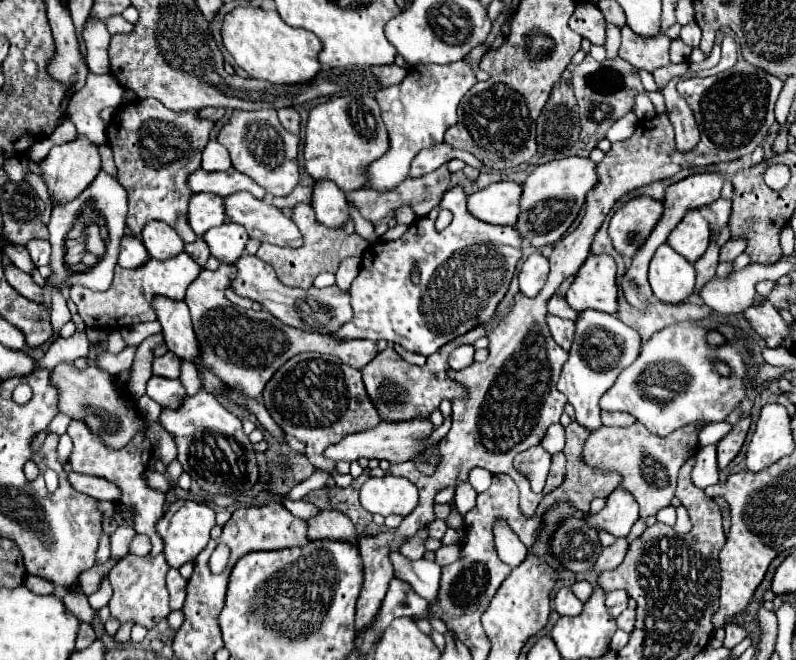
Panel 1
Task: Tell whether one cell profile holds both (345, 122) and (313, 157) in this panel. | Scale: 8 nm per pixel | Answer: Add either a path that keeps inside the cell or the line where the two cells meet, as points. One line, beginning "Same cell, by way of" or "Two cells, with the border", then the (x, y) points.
Same cell, by way of (323, 145)

